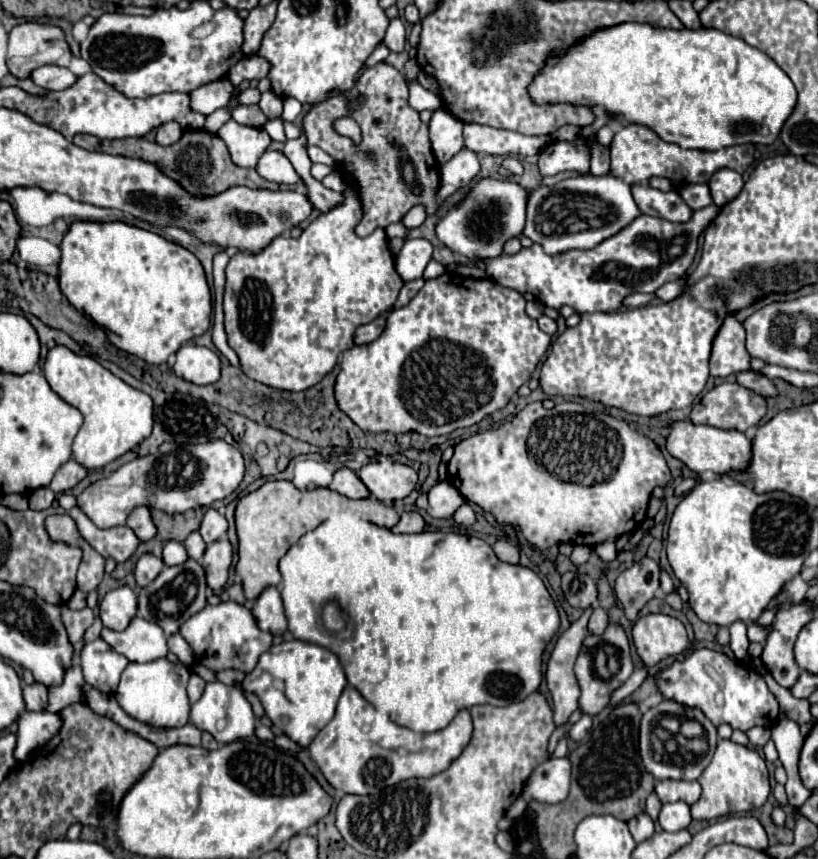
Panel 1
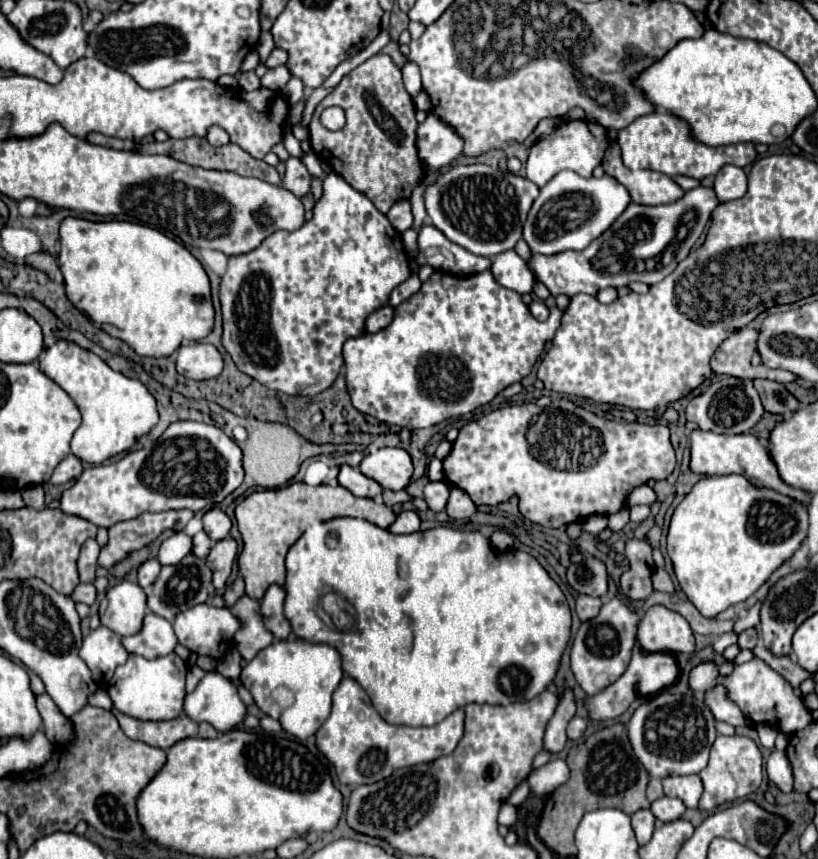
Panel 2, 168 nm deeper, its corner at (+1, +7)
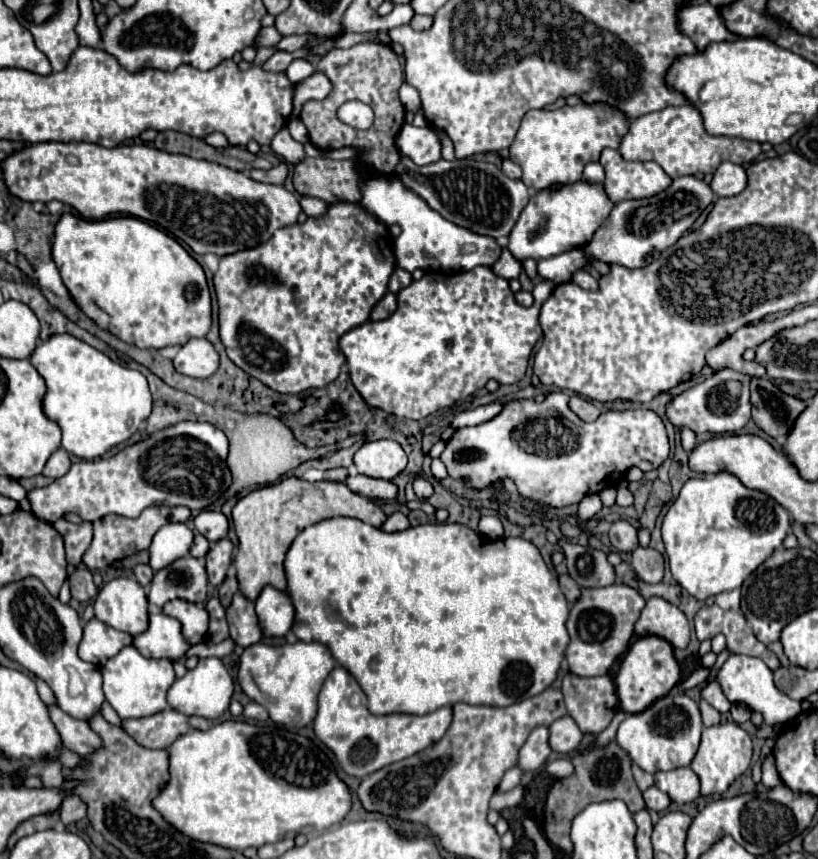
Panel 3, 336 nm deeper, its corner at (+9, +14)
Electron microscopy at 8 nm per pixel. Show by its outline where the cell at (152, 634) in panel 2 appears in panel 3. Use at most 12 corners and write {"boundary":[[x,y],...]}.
{"boundary":[[149,614],[149,628],[135,636],[145,658],[183,660],[191,644],[181,622]]}

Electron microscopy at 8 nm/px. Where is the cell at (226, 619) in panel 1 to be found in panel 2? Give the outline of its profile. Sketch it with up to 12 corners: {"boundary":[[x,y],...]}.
{"boundary":[[195,605],[173,621],[181,645],[221,659],[241,629],[229,607]]}

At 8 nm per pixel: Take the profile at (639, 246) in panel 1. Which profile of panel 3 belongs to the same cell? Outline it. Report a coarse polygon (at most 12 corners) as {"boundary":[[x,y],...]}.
{"boundary":[[695,176],[619,202],[585,248],[539,260],[569,282],[591,258],[647,266],[713,202]]}

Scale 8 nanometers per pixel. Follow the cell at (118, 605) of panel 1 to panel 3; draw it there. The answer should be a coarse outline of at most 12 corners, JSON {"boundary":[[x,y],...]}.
{"boundary":[[115,578],[95,598],[95,616],[137,636],[149,626],[147,594]]}

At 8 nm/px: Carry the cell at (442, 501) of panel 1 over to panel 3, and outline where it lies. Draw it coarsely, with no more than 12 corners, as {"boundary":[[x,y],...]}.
{"boundary":[[415,478],[413,490],[419,500],[433,494],[433,484],[427,478]]}

